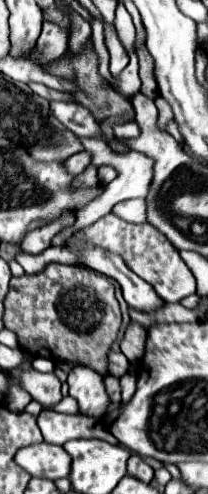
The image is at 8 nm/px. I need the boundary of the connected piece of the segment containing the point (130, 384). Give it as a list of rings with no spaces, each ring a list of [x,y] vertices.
[[[124,375],[124,377],[120,377],[120,383],[122,383],[122,395],[126,397],[126,399],[122,399],[122,403],[128,403],[136,391],[136,377]]]

